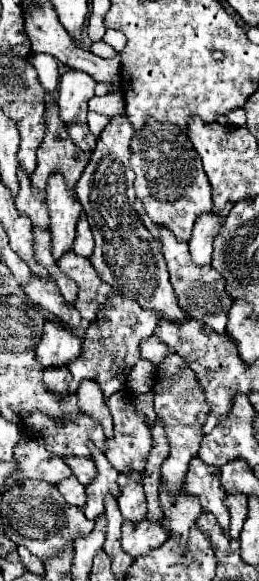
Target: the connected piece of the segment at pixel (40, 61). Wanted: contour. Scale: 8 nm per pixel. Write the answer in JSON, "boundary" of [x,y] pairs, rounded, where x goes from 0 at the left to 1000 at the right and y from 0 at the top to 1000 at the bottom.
{"boundary":[[[116,93],[116,110],[139,117],[147,138],[162,141],[178,158],[208,158],[216,148],[224,148],[224,138],[232,138],[224,107],[208,103],[208,96],[193,96],[193,93]]]}

